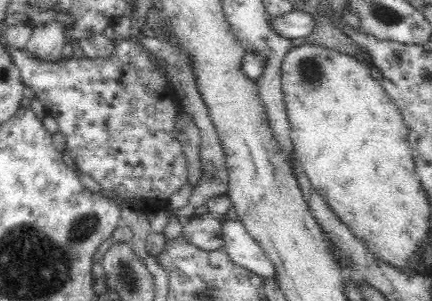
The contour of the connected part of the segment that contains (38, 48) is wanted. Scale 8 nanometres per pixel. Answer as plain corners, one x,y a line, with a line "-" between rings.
46,22
32,28
25,49
38,58
54,62
62,56
62,46
66,42
66,27
59,22

